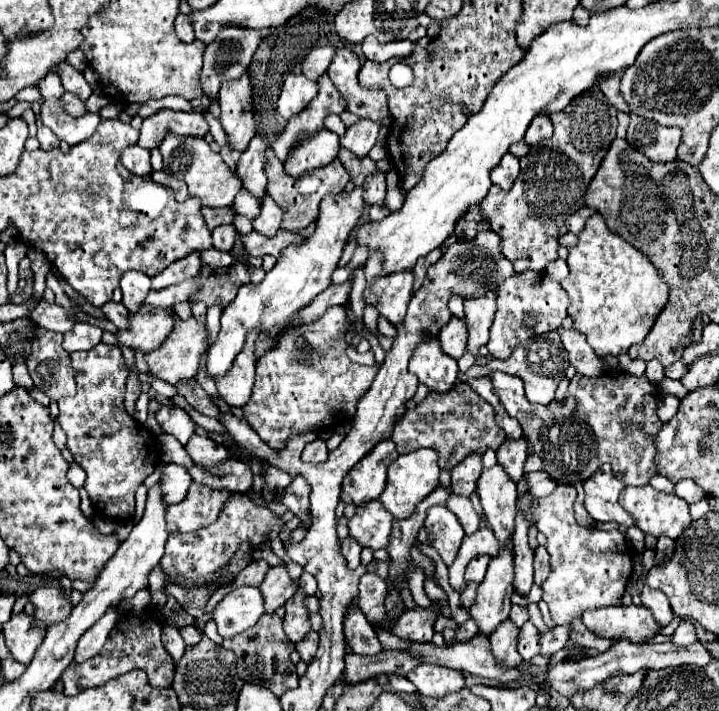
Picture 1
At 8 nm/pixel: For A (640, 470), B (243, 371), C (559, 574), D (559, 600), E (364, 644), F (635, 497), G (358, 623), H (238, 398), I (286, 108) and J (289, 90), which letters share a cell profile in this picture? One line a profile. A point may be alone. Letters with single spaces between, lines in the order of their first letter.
A
B H
C D
E G
F
I J

